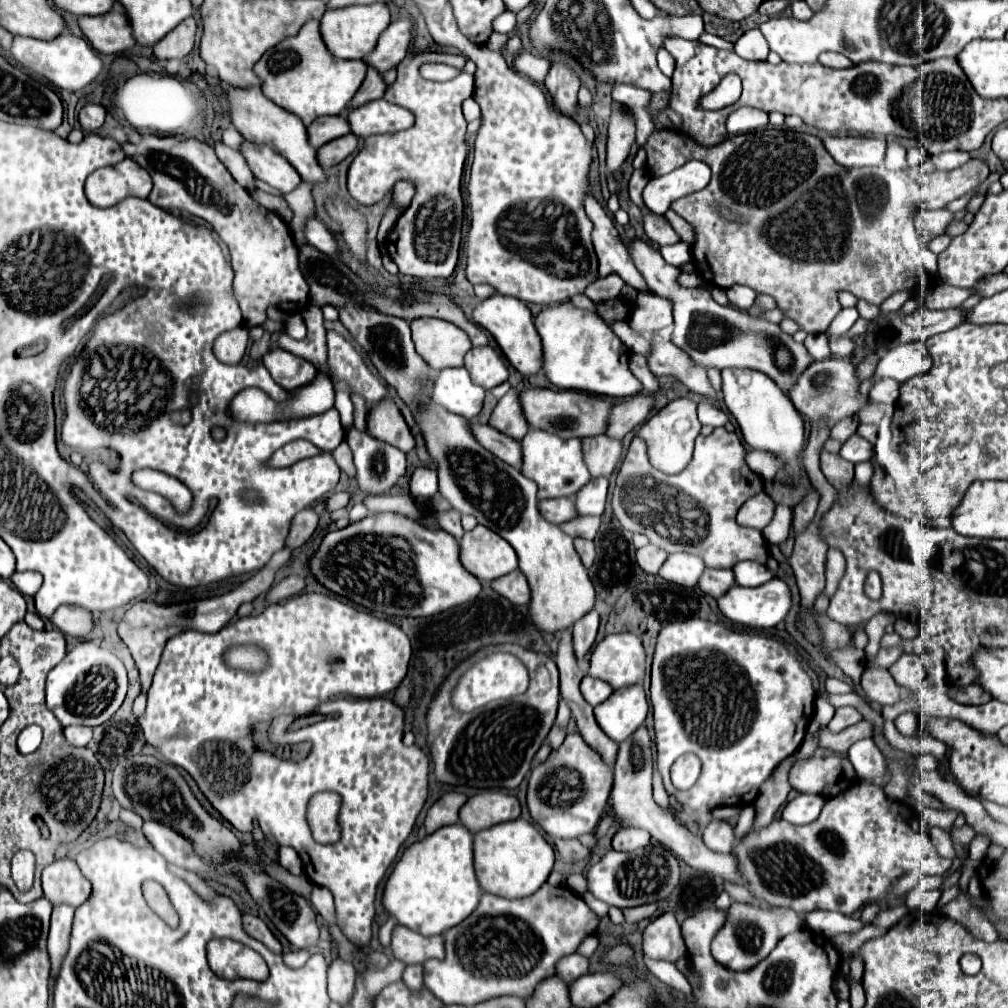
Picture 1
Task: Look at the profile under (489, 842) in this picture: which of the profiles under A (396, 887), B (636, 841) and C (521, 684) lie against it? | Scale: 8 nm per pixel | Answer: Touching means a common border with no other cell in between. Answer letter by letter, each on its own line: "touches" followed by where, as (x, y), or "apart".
A: touches (474, 866)
B: apart
C: apart

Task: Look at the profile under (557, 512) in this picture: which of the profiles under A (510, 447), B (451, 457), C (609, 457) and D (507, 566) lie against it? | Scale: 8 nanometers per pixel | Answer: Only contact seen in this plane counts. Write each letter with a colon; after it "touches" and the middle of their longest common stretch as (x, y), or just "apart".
A: apart
B: touches (544, 516)
C: apart
D: apart

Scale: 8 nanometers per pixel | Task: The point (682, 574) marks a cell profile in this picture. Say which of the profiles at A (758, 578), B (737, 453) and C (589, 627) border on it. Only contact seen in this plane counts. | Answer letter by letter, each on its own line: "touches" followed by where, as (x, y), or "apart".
A: apart
B: touches (692, 553)
C: apart

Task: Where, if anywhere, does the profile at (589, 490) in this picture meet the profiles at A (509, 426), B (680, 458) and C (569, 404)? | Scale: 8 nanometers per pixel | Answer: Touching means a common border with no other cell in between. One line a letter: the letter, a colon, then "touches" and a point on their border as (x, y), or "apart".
A: apart
B: apart
C: apart

